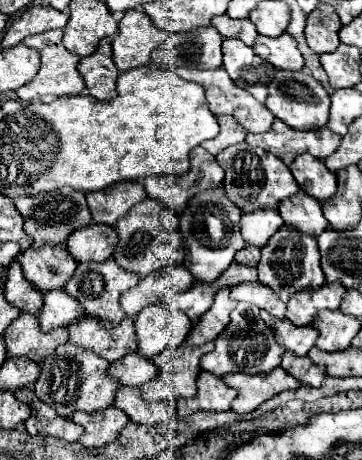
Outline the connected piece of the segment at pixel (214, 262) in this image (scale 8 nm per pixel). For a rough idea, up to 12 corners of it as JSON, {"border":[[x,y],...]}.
{"border":[[222,187],[200,191],[178,217],[182,265],[218,279],[246,245],[242,211]]}

